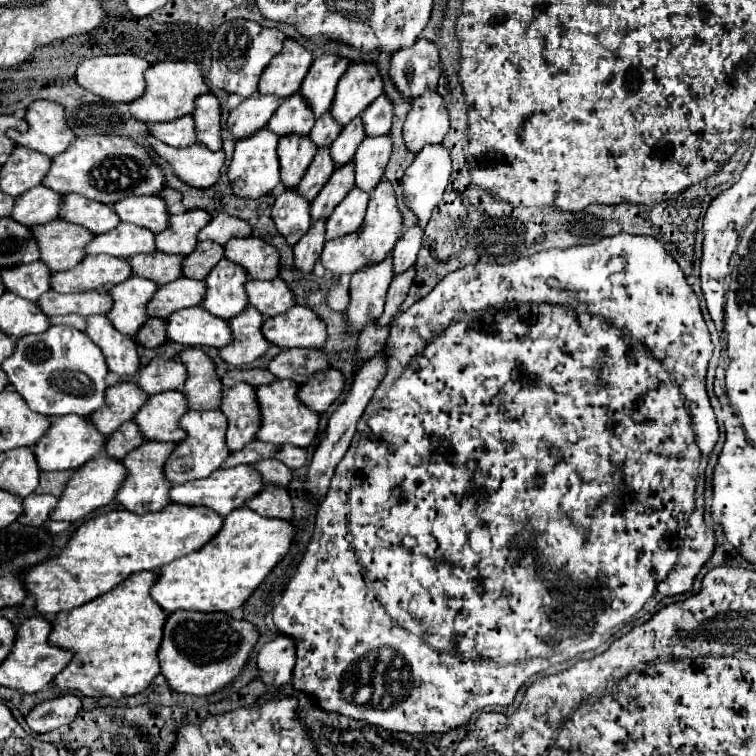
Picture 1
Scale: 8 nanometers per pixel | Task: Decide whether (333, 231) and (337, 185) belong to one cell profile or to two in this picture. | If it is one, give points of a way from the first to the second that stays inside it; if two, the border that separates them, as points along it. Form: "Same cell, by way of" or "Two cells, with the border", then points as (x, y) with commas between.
Two cells, with the border (326, 221), (328, 221), (336, 206), (343, 202), (344, 198), (348, 196), (349, 191), (352, 191), (355, 187)

